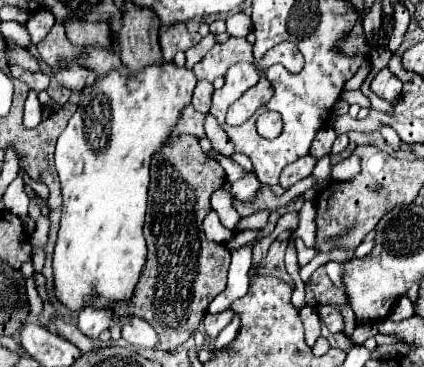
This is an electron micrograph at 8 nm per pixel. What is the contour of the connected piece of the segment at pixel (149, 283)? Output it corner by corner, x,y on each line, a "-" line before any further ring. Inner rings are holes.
173,137
169,145
153,157
151,165
151,187
147,201
147,221
145,221
145,239
147,239
147,261
141,271
141,277
133,289
133,297
127,301
115,301
115,313
135,313
145,319
157,335
161,337
161,345
157,349
175,351
181,343
185,343
199,327
209,303
225,289
227,285
227,267
231,263
231,251
225,243
209,241
203,233
203,219
209,209
209,195
225,181
223,167
207,157
199,143
193,137

